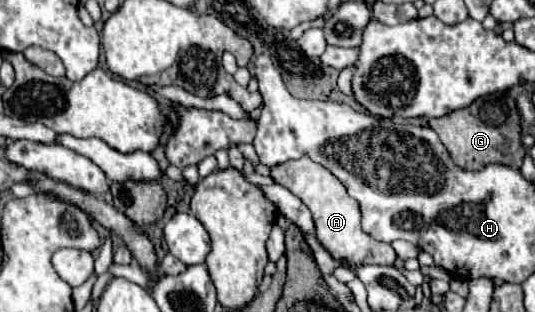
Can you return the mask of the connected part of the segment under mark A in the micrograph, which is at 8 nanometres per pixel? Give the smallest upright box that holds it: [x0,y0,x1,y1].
[272,156,396,266]

